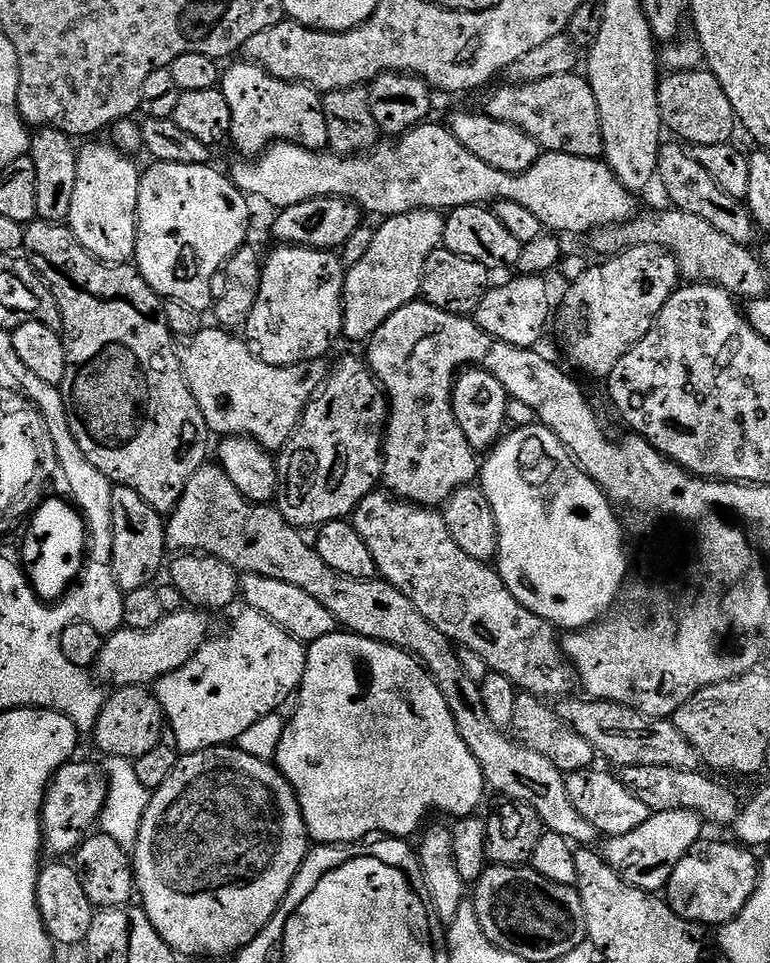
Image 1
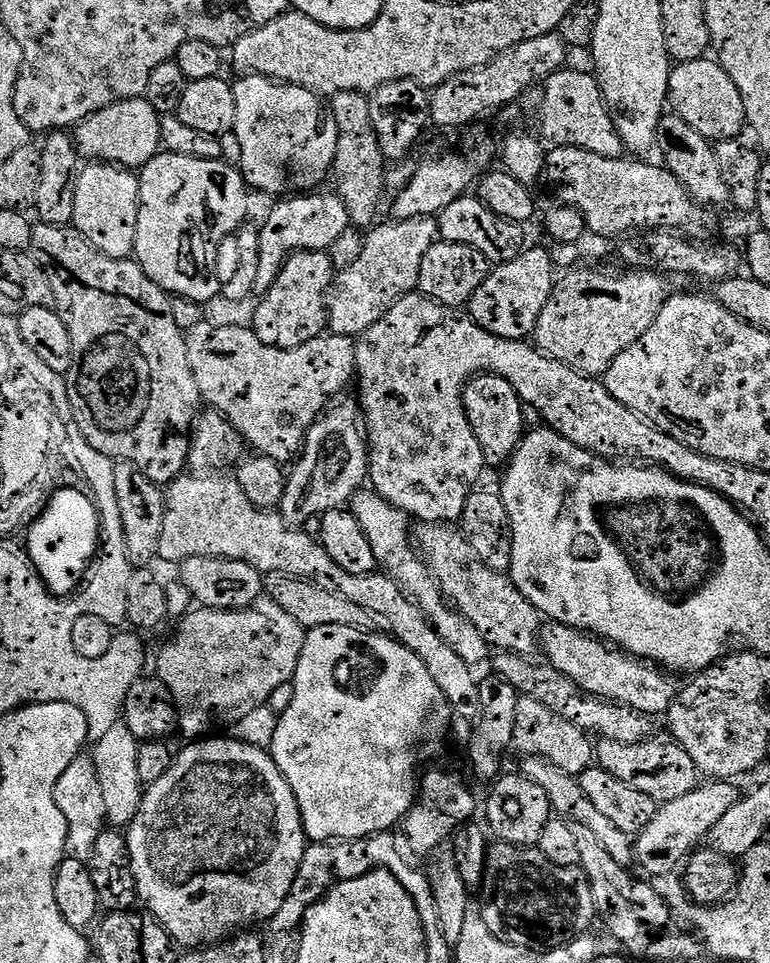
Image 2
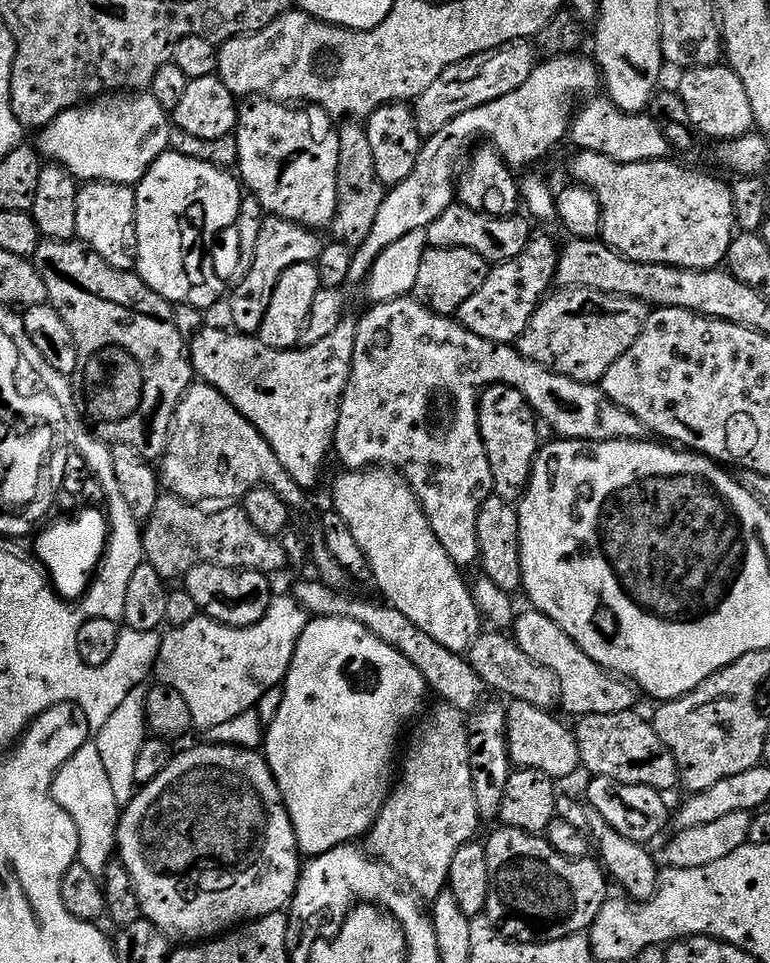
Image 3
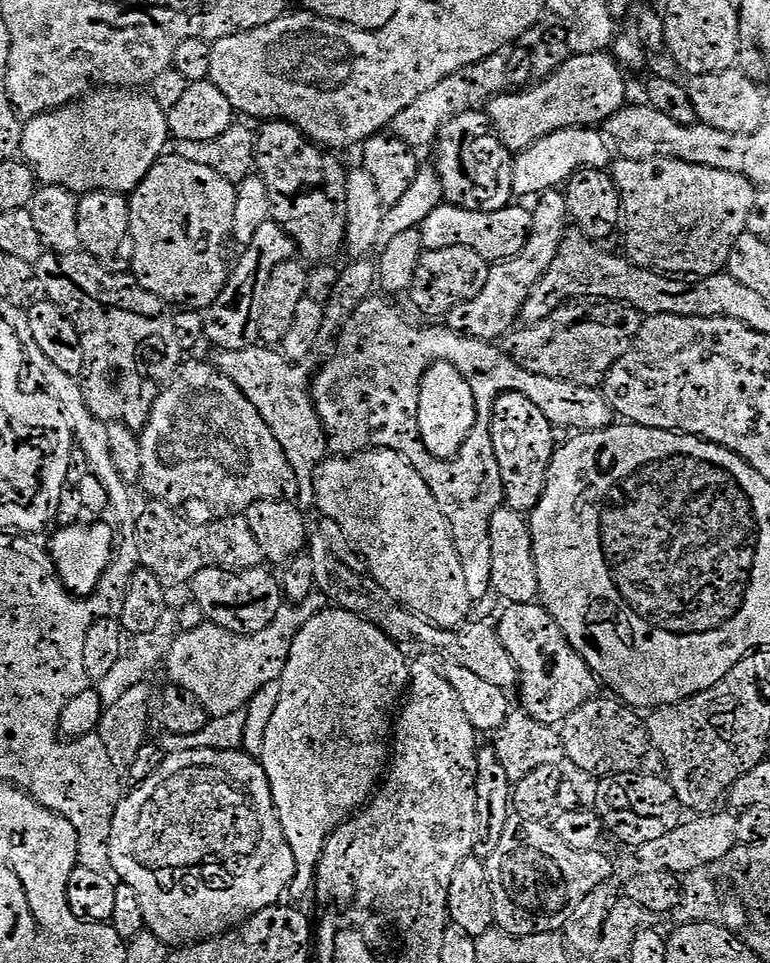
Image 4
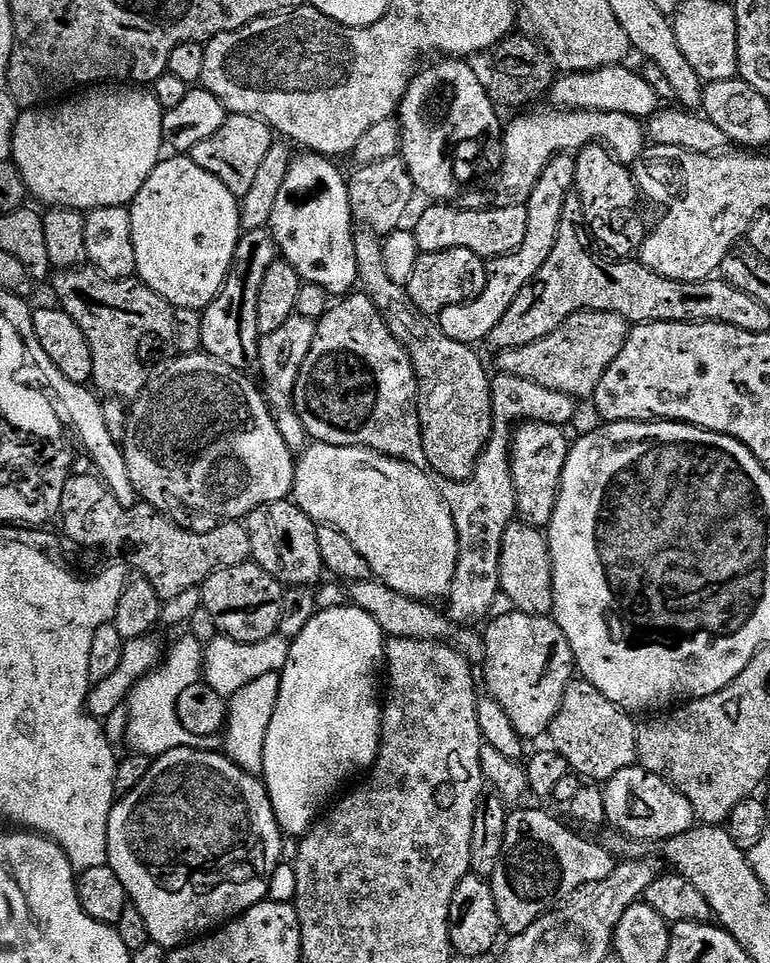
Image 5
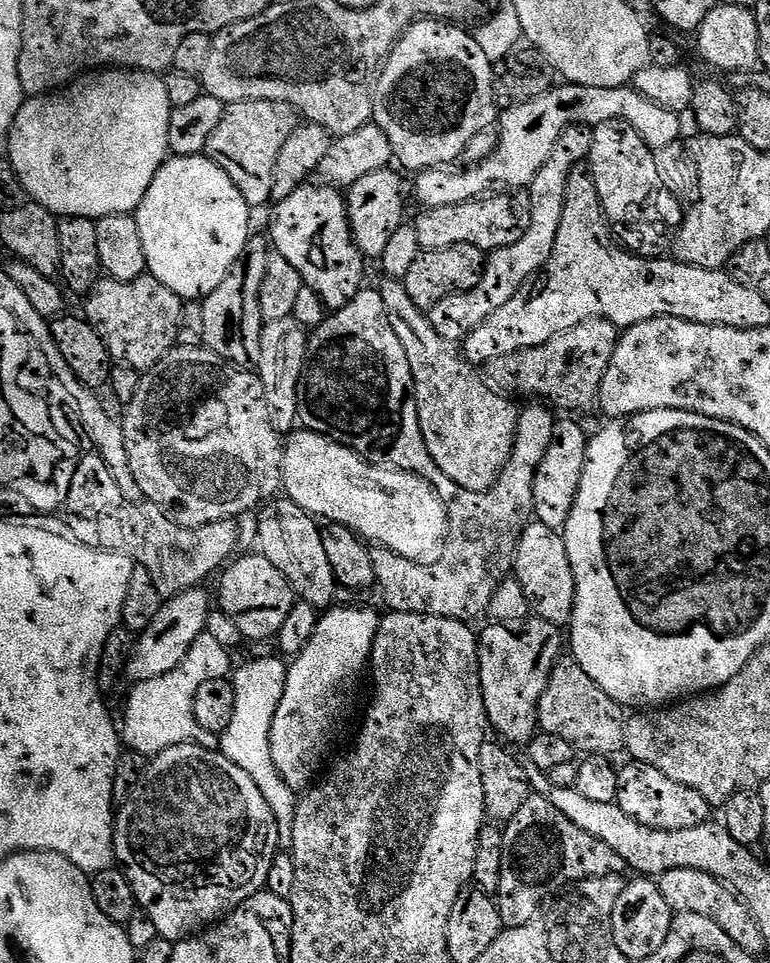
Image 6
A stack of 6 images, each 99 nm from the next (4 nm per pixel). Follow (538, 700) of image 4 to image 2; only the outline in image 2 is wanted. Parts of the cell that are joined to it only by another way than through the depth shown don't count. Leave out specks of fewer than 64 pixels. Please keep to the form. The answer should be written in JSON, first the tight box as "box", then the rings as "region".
{"box":[539,622,678,718],"region":[[[548,622],[540,629],[539,647],[544,648],[547,663],[558,669],[570,682],[574,682],[589,696],[597,700],[610,700],[614,704],[624,704],[649,718],[665,715],[672,705],[678,691],[668,677],[657,667],[645,664],[643,659],[637,658],[623,650],[609,646],[605,641],[586,632],[580,632],[565,624]]]}

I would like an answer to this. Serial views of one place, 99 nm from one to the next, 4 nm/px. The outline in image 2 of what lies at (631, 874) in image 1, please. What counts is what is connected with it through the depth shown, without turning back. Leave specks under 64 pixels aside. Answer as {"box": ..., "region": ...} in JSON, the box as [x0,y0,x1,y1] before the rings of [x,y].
{"box":[634,780,740,876],"region":[[[710,780],[697,785],[697,788],[681,798],[672,799],[661,805],[646,826],[636,838],[634,858],[637,865],[648,876],[661,876],[675,871],[689,857],[689,854],[707,837],[709,830],[718,824],[719,820],[740,799],[735,783],[731,781]]]}

